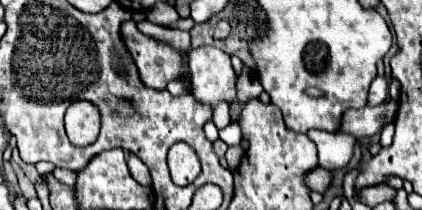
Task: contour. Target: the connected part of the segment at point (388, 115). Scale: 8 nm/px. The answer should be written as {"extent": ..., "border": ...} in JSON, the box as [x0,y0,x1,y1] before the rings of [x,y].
{"extent":[339,101,397,139],"border":[[[389,101],[387,105],[379,107],[361,107],[361,109],[347,109],[341,117],[339,133],[349,133],[355,139],[375,135],[387,121],[393,121],[397,113],[397,103]]]}

